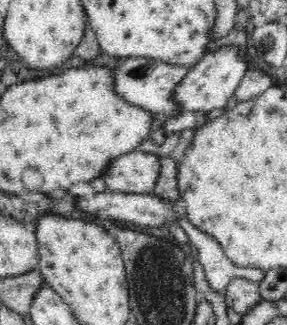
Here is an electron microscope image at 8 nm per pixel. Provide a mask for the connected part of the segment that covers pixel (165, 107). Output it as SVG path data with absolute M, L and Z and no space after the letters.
M131 57L118 58L118 67L113 67L114 72L114 90L125 102L146 109L153 114L166 115L176 118L180 115L180 109L177 108L177 101L173 100L176 86L182 82L182 79L190 70L186 66L176 66L165 64L153 60L152 58L137 57L135 60Z

